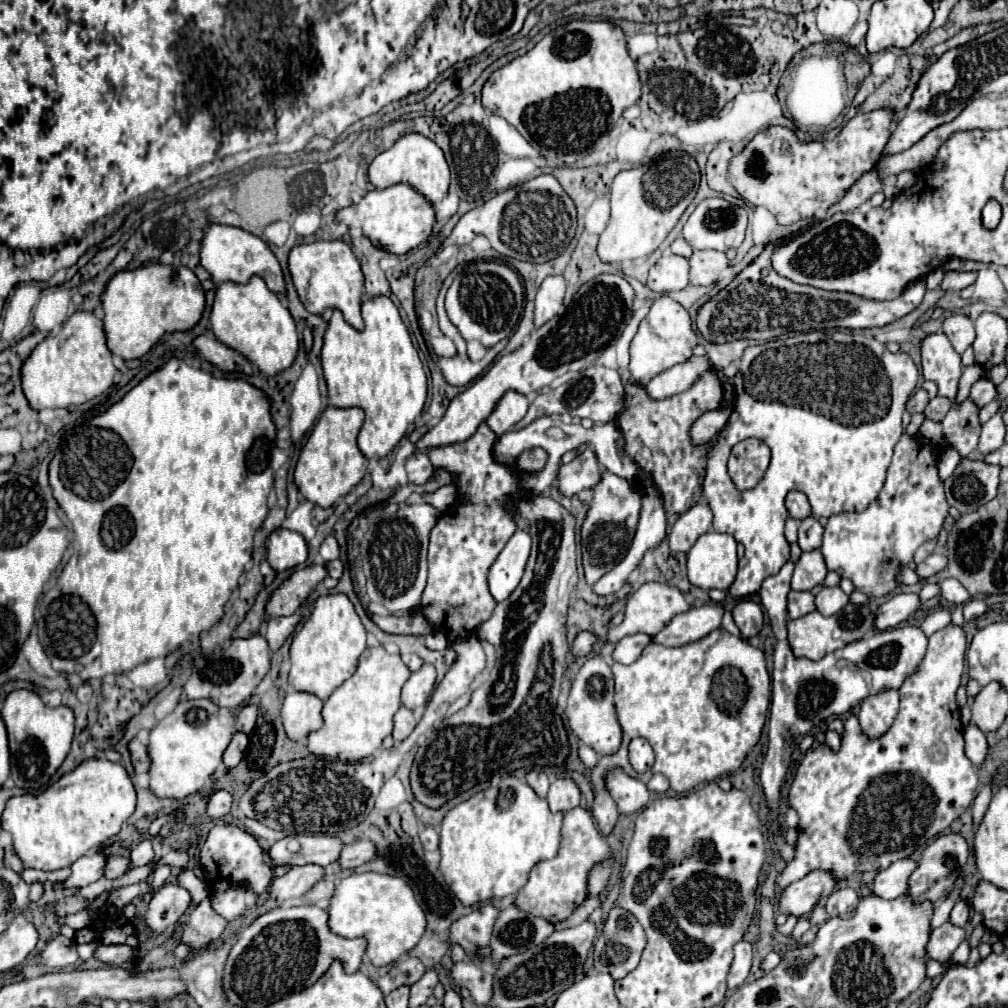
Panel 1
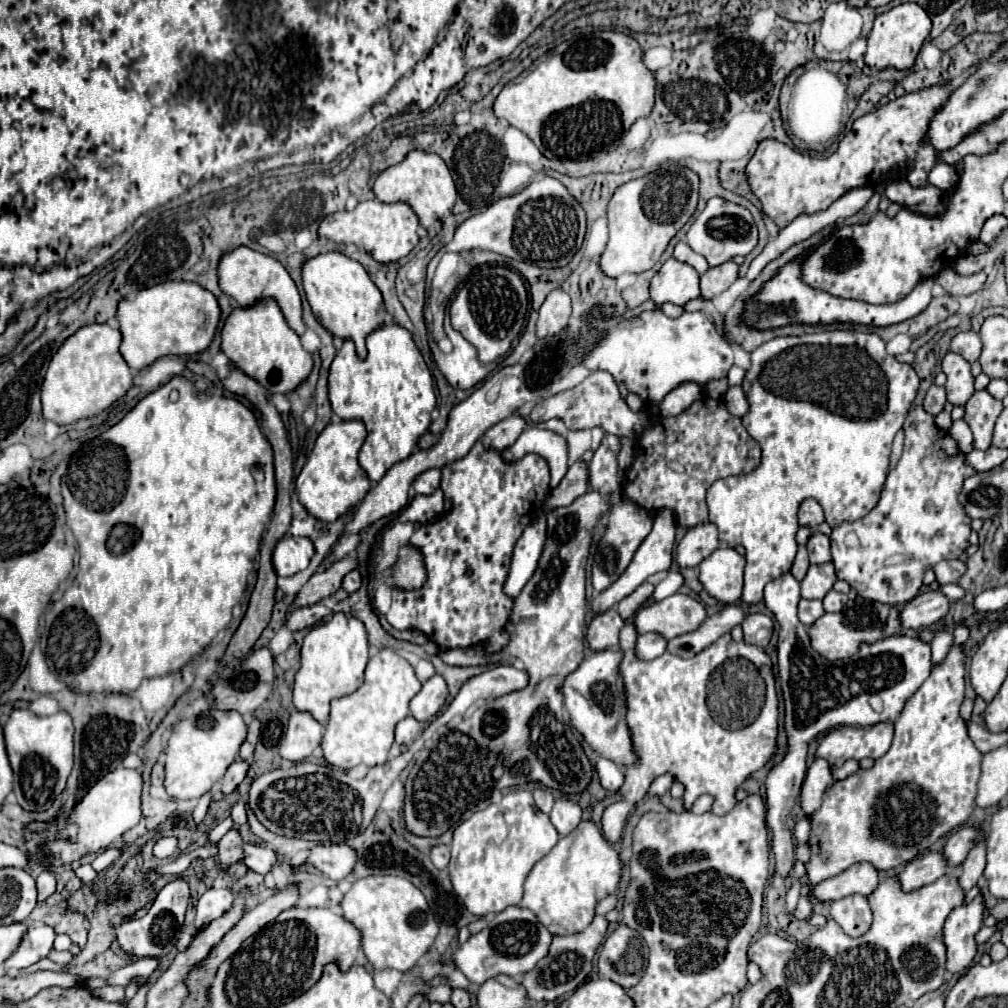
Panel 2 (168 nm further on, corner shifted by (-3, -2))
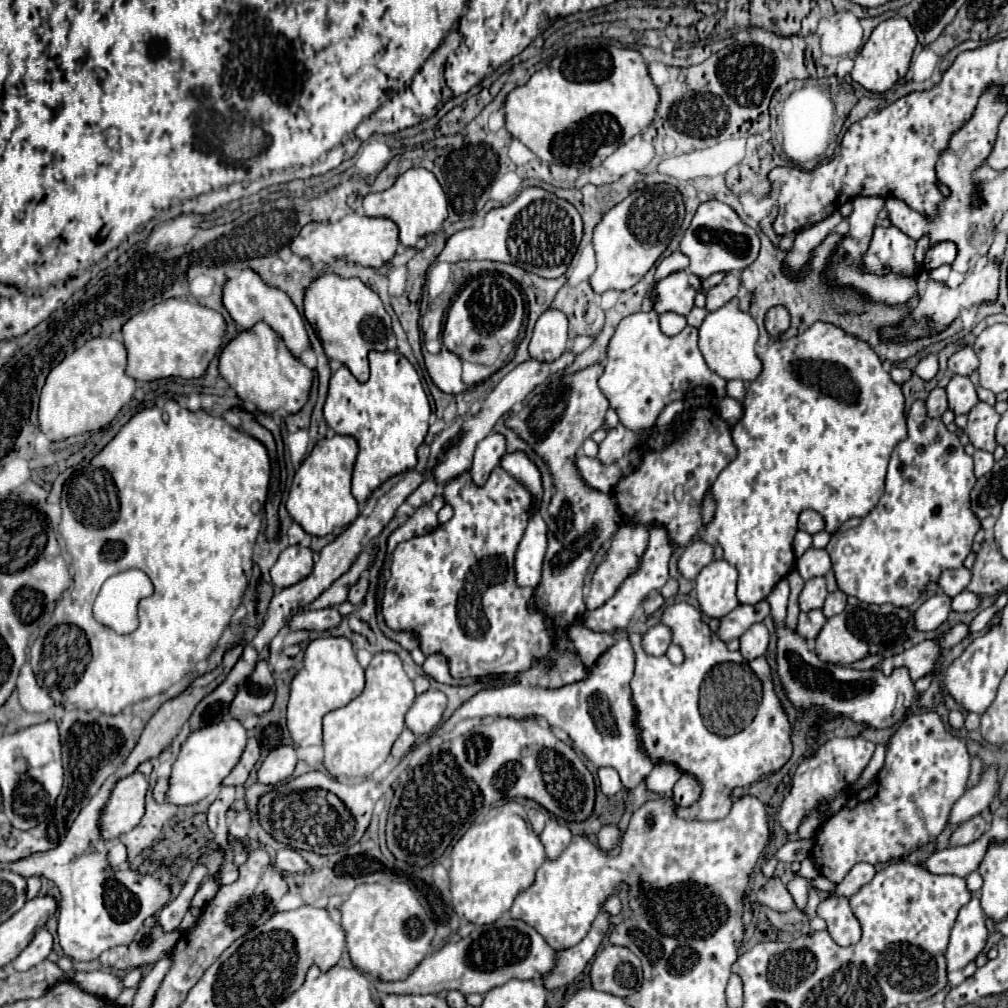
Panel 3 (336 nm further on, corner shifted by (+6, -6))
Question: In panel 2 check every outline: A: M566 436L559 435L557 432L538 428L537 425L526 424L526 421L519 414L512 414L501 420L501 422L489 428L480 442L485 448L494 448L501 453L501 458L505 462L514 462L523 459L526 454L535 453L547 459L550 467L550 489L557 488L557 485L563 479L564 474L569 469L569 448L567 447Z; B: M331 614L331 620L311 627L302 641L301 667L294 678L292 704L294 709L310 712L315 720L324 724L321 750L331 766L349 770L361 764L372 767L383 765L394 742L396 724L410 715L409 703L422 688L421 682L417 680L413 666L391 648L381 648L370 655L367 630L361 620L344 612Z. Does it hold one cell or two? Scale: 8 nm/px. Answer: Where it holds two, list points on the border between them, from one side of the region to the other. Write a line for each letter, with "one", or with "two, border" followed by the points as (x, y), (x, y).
A: two, border (528, 426), (513, 443), (500, 452)
B: two, border (370, 655), (363, 670), (363, 681), (351, 693), (335, 697), (329, 703), (326, 725)

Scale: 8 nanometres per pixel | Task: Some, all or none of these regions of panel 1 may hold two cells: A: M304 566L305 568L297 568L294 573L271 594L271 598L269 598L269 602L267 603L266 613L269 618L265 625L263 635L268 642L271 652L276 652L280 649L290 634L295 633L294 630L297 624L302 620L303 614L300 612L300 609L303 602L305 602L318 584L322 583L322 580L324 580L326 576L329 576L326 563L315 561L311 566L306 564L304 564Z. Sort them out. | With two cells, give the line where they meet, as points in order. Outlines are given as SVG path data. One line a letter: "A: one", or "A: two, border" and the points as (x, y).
A: two, border (299, 612), (284, 615), (269, 617)

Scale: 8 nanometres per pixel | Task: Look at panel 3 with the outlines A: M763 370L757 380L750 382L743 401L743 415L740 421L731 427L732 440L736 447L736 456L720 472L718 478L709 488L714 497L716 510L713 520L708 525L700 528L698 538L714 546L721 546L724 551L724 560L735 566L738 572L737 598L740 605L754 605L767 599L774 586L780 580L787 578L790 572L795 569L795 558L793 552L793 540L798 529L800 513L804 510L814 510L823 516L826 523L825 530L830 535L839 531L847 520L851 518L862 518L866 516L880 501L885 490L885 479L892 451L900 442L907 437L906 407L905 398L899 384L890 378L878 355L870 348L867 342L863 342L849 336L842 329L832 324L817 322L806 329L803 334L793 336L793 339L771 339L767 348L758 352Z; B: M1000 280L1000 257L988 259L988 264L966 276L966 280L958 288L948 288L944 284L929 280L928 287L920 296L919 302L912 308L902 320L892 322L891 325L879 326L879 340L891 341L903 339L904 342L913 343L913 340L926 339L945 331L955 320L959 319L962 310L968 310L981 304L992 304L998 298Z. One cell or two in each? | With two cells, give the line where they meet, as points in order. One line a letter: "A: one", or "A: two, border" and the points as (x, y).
A: one
B: one

